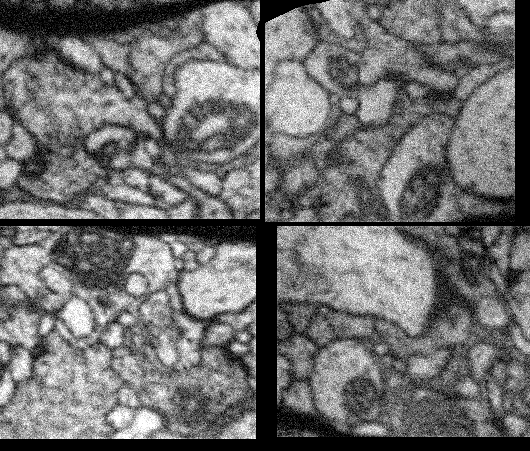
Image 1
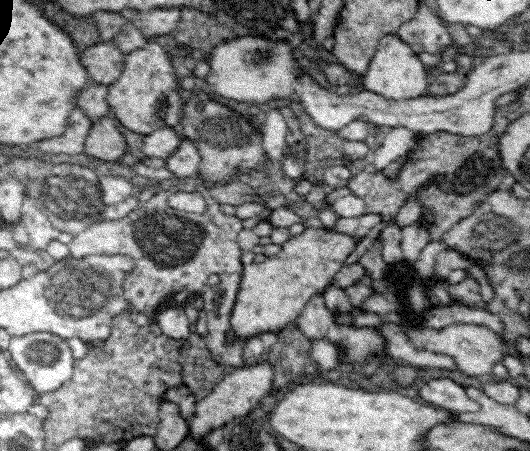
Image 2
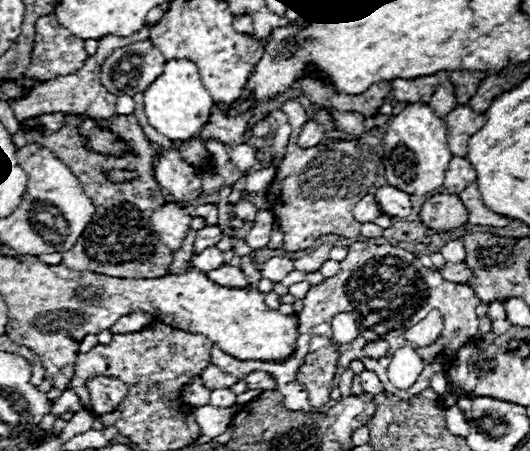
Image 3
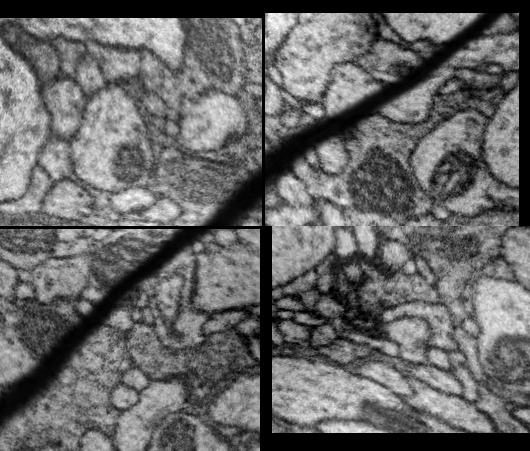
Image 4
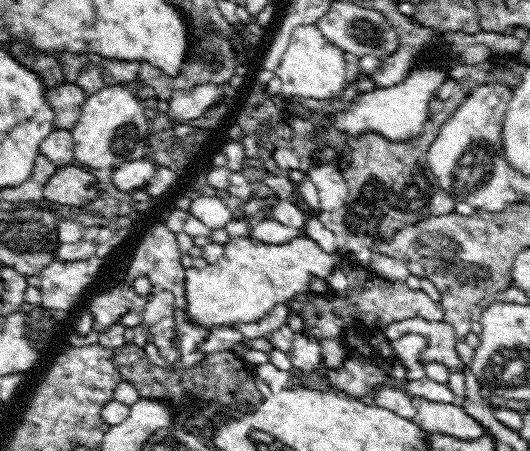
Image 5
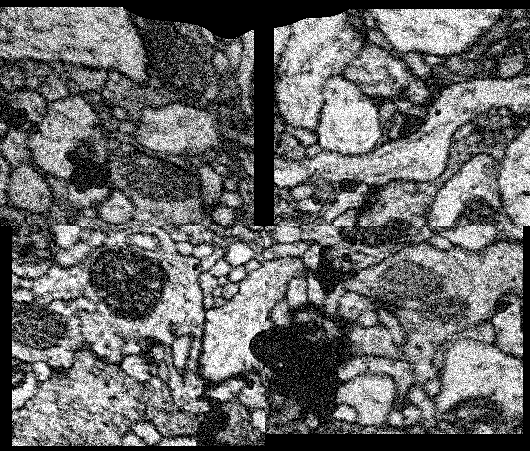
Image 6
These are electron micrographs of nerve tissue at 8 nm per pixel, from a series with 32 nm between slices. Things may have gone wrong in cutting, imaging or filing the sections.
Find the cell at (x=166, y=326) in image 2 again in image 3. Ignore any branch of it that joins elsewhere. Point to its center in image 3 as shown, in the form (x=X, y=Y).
(x=371, y=384)

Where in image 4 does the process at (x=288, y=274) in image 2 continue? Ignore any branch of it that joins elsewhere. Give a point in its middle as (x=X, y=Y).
(x=288, y=234)

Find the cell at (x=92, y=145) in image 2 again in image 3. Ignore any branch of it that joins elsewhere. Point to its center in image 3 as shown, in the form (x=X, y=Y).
(x=443, y=212)

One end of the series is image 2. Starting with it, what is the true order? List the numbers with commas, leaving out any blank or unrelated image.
2, 6, 4, 5, 1, 3

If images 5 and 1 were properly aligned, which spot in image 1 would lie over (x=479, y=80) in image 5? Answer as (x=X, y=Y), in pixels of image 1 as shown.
(x=419, y=111)

